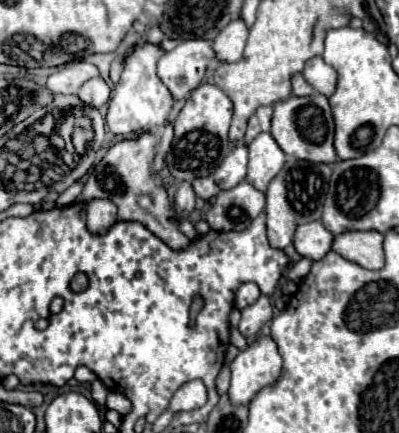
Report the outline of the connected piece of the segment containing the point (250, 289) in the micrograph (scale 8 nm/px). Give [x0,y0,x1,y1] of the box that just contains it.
[236,283,260,309]

